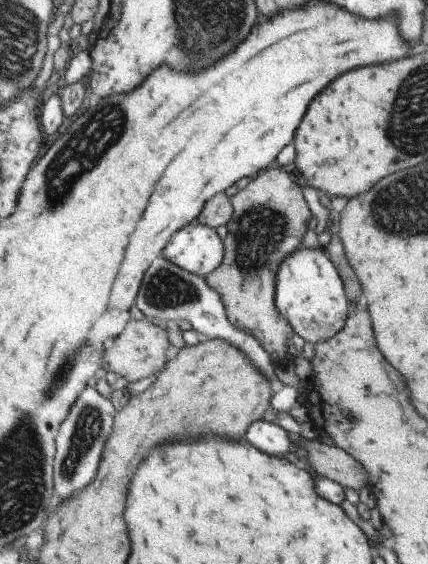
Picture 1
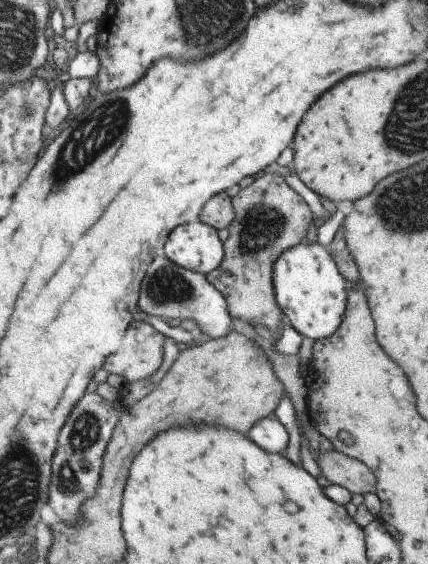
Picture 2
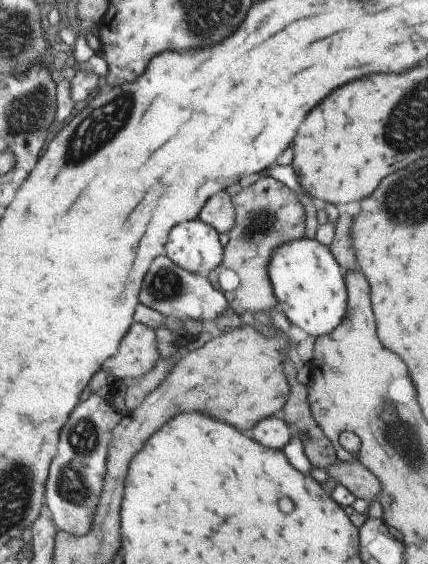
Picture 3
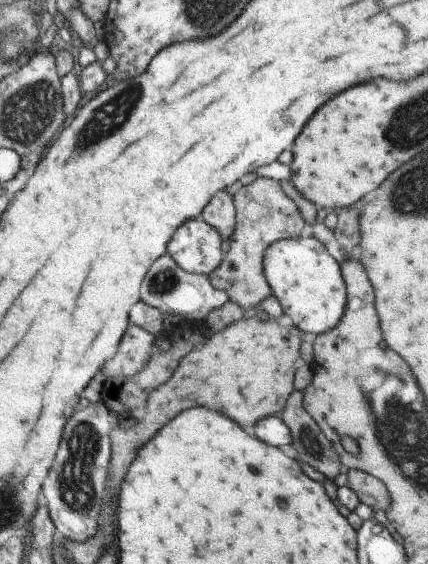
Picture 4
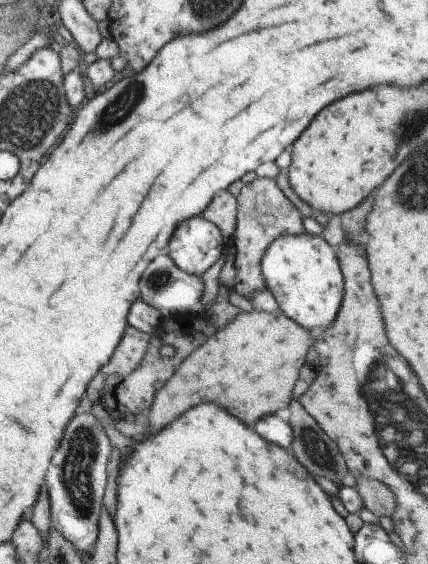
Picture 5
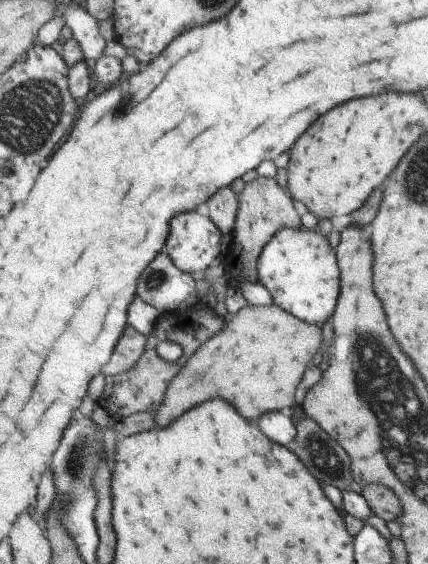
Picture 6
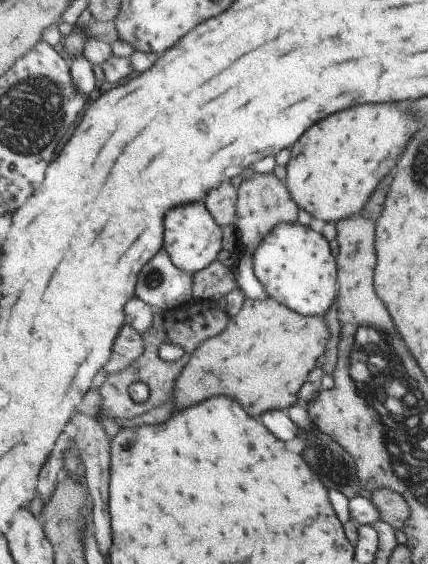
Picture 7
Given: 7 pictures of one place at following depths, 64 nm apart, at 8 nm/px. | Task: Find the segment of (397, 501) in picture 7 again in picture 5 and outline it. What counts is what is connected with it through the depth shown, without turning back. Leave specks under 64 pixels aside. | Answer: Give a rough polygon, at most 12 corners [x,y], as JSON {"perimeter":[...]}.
{"perimeter":[[360,476],[355,487],[369,511],[392,518],[397,496],[384,482]]}

